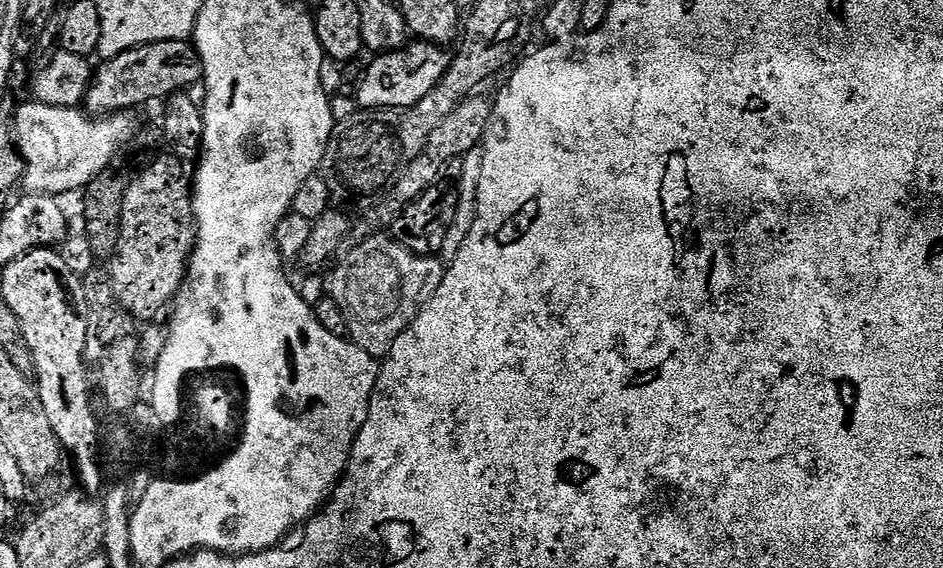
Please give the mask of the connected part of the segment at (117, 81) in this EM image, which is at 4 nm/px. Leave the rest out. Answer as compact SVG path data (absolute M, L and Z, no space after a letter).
M163 40L131 48L114 58L104 60L101 68L95 69L92 84L88 88L86 108L99 118L114 112L137 110L151 100L164 102L176 93L192 90L204 78L204 67L200 55L188 40Z

